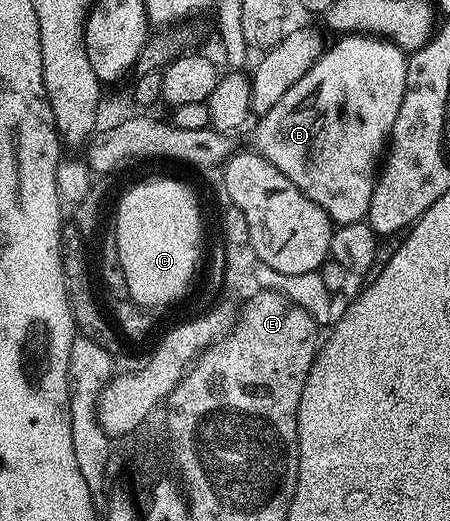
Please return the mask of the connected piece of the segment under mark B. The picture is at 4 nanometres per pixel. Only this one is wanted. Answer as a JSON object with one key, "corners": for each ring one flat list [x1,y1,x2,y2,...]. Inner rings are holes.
{"corners":[[344,35,338,41,340,42,337,45,329,44,325,48,324,54,313,63,310,71,306,71,306,75,302,75,302,79,298,79,298,83,294,83,294,87,290,87,290,91,286,91,286,95,282,95,282,99,278,99,278,103,272,109,272,156,268,161,274,163,274,167,278,167,278,171,282,171,282,175,286,175,286,179,298,186,311,201,318,203,318,207,326,210,337,226,342,226,365,220,368,216,378,166,385,156,386,146,392,136,394,119,398,117,398,107,402,105,404,92,408,89,408,57,394,42,384,40,383,37]]}

